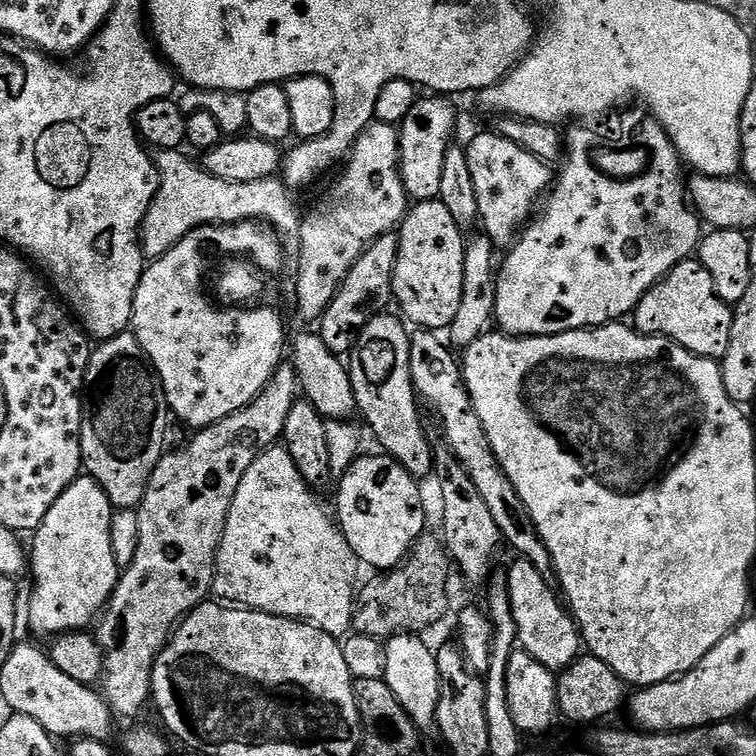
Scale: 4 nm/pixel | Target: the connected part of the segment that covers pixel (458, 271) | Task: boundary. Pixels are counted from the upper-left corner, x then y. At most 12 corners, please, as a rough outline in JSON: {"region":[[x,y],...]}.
{"region":[[437,198],[398,225],[392,295],[446,330],[462,303],[465,233]]}

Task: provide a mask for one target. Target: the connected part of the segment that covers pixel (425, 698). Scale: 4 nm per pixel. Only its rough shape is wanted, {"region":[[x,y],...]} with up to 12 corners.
{"region":[[413,633],[385,643],[384,675],[422,732],[435,727],[435,651]]}

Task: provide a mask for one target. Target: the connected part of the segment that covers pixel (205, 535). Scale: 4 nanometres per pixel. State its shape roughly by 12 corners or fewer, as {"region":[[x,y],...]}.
{"region":[[298,374],[165,451],[138,550],[94,628],[113,717],[149,703],[212,592],[242,474],[283,437]]}

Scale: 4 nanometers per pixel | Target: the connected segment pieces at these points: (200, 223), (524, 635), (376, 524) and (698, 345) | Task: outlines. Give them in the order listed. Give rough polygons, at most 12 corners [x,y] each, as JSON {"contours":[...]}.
{"contours":[[[180,150],[140,246],[162,258],[196,228],[263,222],[299,257],[302,212],[283,179],[226,182]],[[506,571],[519,647],[559,674],[581,655],[579,627],[549,577]],[[393,456],[339,477],[334,516],[361,565],[425,535],[421,481]],[[699,259],[638,302],[634,327],[720,362],[733,305]]]}

